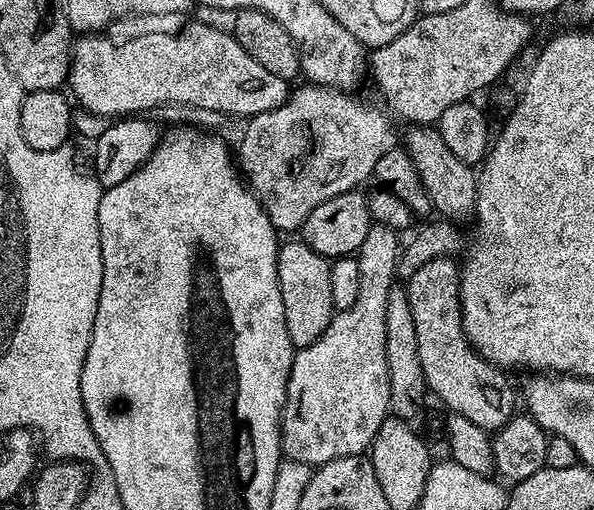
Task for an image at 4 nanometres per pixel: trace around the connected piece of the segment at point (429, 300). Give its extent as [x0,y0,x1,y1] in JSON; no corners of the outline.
[405,257,517,433]

